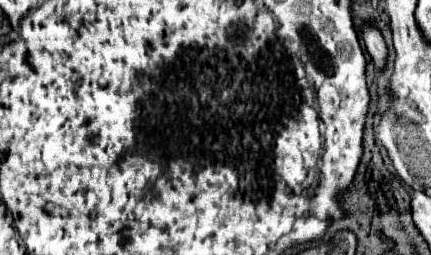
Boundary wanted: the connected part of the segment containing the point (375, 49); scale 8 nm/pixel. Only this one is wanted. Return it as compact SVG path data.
M364 22L362 24L362 38L364 38L366 50L370 52L370 56L374 60L374 66L382 68L384 62L386 62L386 44L384 44L384 38L382 38L380 30L374 24Z

